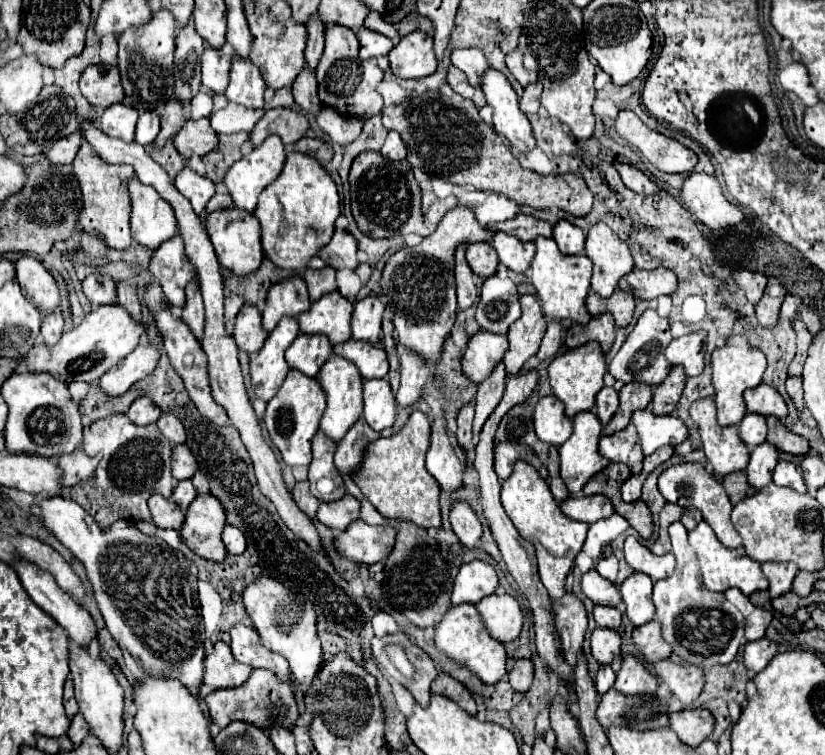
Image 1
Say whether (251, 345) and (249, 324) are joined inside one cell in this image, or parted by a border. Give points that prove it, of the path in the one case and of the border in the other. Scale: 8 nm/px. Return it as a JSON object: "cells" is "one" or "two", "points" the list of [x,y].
{"cells":"one","points":[[254,334]]}

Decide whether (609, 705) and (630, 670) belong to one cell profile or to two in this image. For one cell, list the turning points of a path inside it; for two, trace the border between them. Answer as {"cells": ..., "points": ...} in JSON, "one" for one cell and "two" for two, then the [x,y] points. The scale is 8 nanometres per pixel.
{"cells":"two","points":[[614,687],[616,690],[618,690],[619,693],[631,694],[635,696],[649,696],[650,694],[656,693]]}

